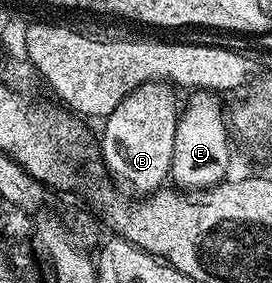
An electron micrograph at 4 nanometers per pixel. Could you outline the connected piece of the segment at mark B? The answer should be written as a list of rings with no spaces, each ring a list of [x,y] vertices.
[[[147,81],[123,97],[114,112],[104,119],[98,151],[115,186],[125,194],[145,196],[161,188],[169,178],[175,128],[178,126],[178,102],[169,82]]]

